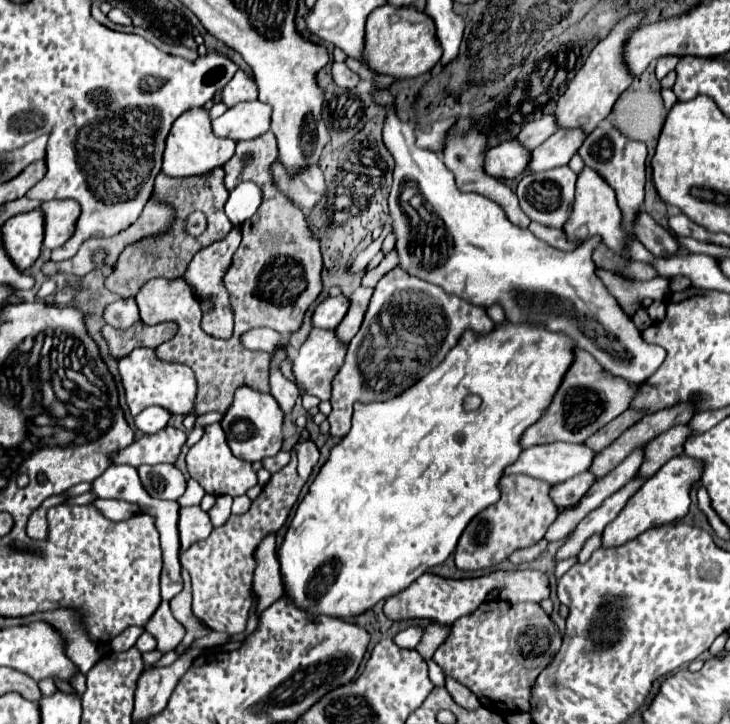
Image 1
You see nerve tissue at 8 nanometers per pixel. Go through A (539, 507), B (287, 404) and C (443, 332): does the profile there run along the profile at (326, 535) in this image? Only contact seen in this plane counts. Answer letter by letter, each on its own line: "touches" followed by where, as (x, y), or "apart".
A: touches (478, 513)
B: apart
C: touches (417, 380)

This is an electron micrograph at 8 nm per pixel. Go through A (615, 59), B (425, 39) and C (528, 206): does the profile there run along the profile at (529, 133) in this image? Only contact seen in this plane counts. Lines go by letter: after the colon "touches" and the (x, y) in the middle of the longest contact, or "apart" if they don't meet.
A: touches (556, 120)
B: apart
C: apart

